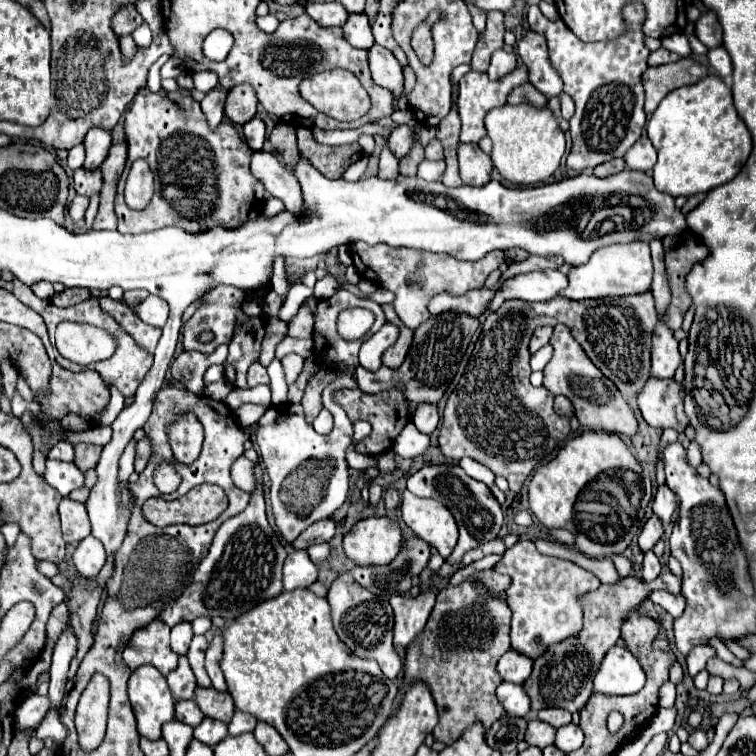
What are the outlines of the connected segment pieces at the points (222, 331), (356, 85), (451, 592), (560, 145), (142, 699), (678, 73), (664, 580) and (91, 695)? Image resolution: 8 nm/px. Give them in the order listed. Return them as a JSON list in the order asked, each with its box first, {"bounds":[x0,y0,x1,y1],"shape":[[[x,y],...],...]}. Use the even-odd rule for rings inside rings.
[{"bounds":[184,286,244,354],"shape":[[[218,286],[218,288],[214,288],[214,292],[210,290],[204,298],[206,298],[206,304],[202,308],[198,308],[198,312],[184,324],[184,348],[198,350],[202,354],[212,354],[220,344],[230,342],[232,332],[234,332],[234,324],[236,324],[236,308],[240,308],[240,304],[244,302],[244,292],[234,286]],[[202,330],[210,330],[214,334],[214,338],[210,342],[202,344],[198,340]]]},{"bounds":[300,70,370,122],"shape":[[[330,70],[330,72],[322,72],[306,78],[300,82],[300,96],[312,104],[318,112],[342,120],[342,122],[350,122],[350,120],[358,120],[362,118],[368,108],[370,108],[370,98],[368,92],[362,88],[362,84],[358,82],[358,78],[352,72],[346,70]]]},{"bounds":[396,570,510,744],"shape":[[[496,570],[474,572],[468,580],[458,586],[446,584],[436,598],[432,614],[422,636],[416,638],[406,648],[404,662],[404,688],[396,696],[396,706],[402,692],[416,680],[422,680],[430,686],[432,696],[438,706],[440,722],[434,728],[434,738],[444,744],[452,744],[460,738],[460,734],[480,720],[486,728],[490,728],[498,718],[502,718],[504,706],[496,698],[496,688],[502,682],[496,662],[510,648],[510,608],[504,600],[496,598],[510,586],[510,578],[504,574],[496,574]],[[476,580],[488,588],[488,592],[480,592],[476,588]]]},{"bounds":[484,104,564,186],"shape":[[[504,104],[504,106],[492,108],[486,114],[484,124],[490,140],[494,142],[492,162],[504,180],[512,184],[522,184],[522,186],[534,186],[534,184],[546,182],[560,166],[560,158],[564,154],[564,132],[560,130],[548,106]]]},{"bounds":[128,666,174,738],"shape":[[[140,666],[128,680],[128,696],[140,736],[162,738],[162,724],[174,720],[174,698],[166,678],[154,666]]]},{"bounds":[642,58,707,116],"shape":[[[682,58],[672,64],[648,68],[642,74],[642,84],[646,90],[644,112],[650,116],[668,92],[672,92],[680,86],[686,86],[686,84],[694,84],[706,75],[707,68],[694,62],[692,58]]]},{"bounds":[524,572,680,712],"shape":[[[672,572],[660,574],[652,582],[642,582],[634,576],[622,578],[616,584],[600,584],[598,590],[590,592],[582,598],[584,608],[584,626],[578,636],[572,640],[562,640],[560,644],[552,644],[544,656],[534,660],[534,670],[530,678],[524,682],[524,690],[530,696],[532,712],[538,712],[542,708],[564,708],[570,712],[578,712],[592,694],[592,680],[608,652],[618,638],[620,638],[620,626],[632,612],[632,608],[640,608],[642,602],[650,596],[654,590],[668,590],[672,594],[680,594],[680,578]]]},{"bounds":[76,674,110,752],"shape":[[[98,674],[84,688],[76,708],[76,730],[84,752],[92,752],[104,740],[109,701],[110,683]]]}]

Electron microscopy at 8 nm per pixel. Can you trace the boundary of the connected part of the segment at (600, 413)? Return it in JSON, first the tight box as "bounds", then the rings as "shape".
{"bounds":[544,324,638,436],"shape":[[[564,324],[554,326],[550,344],[554,348],[554,354],[552,354],[552,360],[544,368],[544,386],[552,394],[564,394],[566,398],[570,398],[570,402],[574,404],[574,412],[582,426],[586,426],[590,430],[608,430],[614,434],[634,436],[638,430],[634,412],[624,402],[624,398],[620,396],[616,386],[588,360],[588,356],[584,354],[584,350],[572,338],[572,334],[568,332],[568,328]]]}

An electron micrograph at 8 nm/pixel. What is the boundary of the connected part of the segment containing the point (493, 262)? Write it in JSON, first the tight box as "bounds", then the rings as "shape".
{"bounds":[352,242,504,330],"shape":[[[364,242],[352,244],[352,260],[358,270],[358,274],[366,280],[380,282],[382,288],[396,294],[394,308],[398,318],[404,322],[406,328],[416,330],[424,320],[430,318],[428,314],[428,302],[434,294],[450,292],[450,294],[466,294],[468,290],[482,288],[484,280],[490,276],[492,270],[496,270],[504,262],[504,252],[496,250],[484,256],[476,262],[462,262],[448,254],[432,254],[424,250],[412,250],[412,248],[390,248],[386,244],[368,246]]]}

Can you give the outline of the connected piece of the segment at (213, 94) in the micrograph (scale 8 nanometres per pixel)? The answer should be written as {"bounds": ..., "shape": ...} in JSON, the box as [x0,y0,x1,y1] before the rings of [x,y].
{"bounds":[200,88,226,128],"shape":[[[220,88],[210,90],[202,98],[202,102],[200,102],[202,104],[202,112],[208,118],[210,128],[216,128],[222,122],[222,118],[224,118],[224,100],[226,100],[226,92],[220,90]]]}

